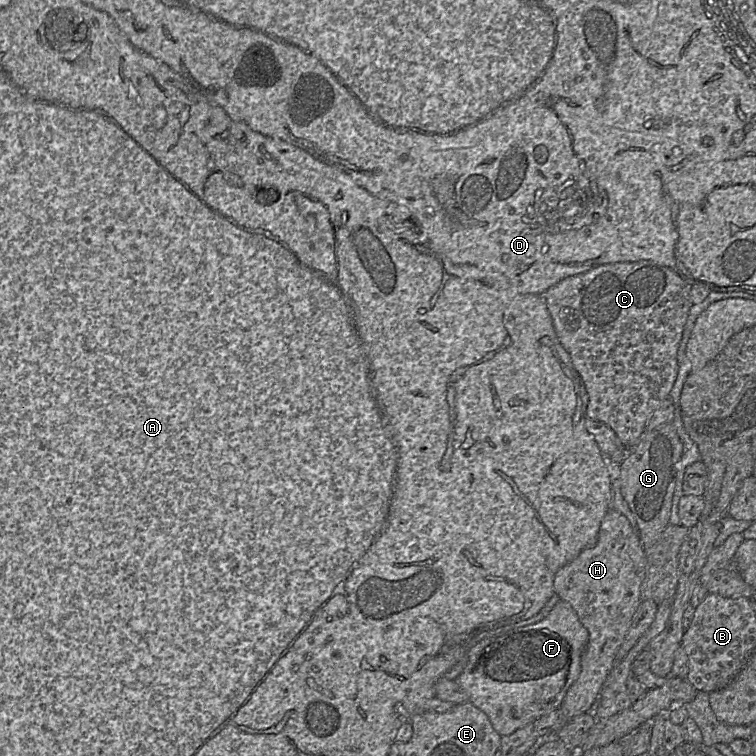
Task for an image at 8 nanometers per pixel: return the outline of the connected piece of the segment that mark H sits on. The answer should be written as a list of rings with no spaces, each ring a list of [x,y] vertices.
[[[610,508],[605,514],[598,533],[598,540],[592,547],[584,549],[575,559],[561,567],[555,574],[554,593],[561,600],[571,604],[582,625],[588,630],[589,639],[581,656],[581,671],[566,692],[558,710],[561,727],[575,716],[590,712],[593,703],[607,676],[615,666],[615,657],[629,630],[633,616],[641,603],[641,586],[647,570],[647,556],[641,544],[637,529],[633,528],[626,516]]]

